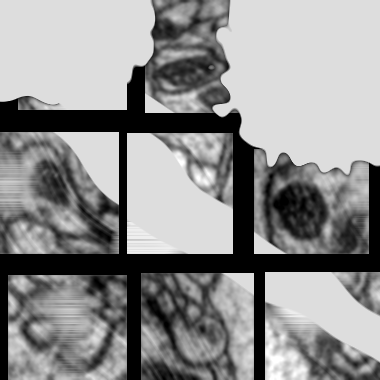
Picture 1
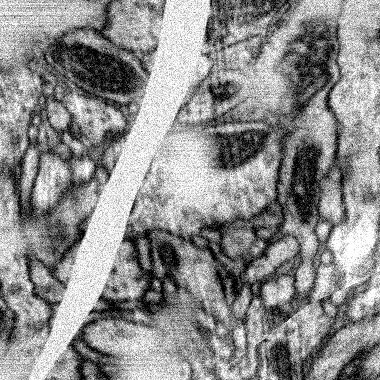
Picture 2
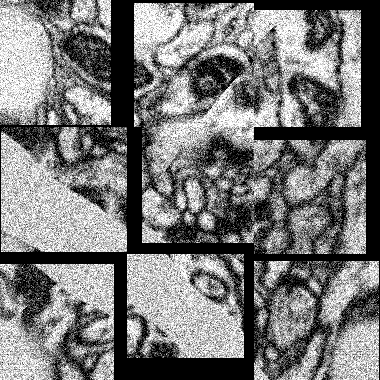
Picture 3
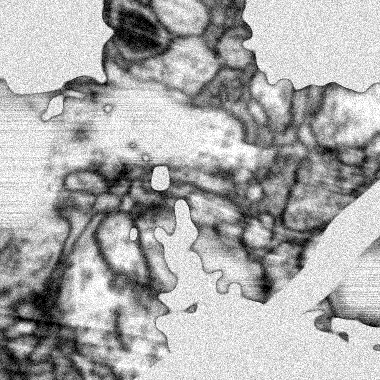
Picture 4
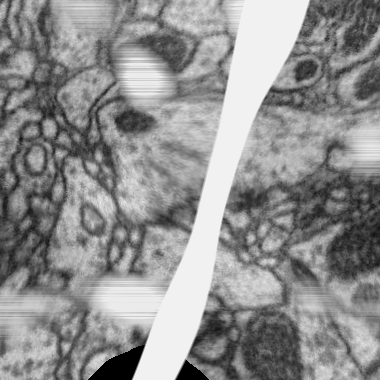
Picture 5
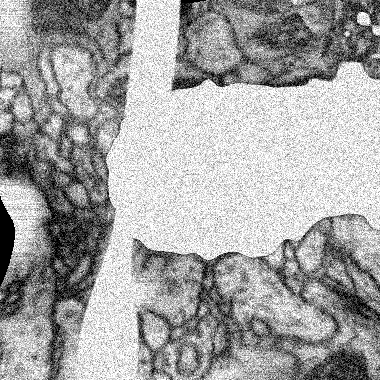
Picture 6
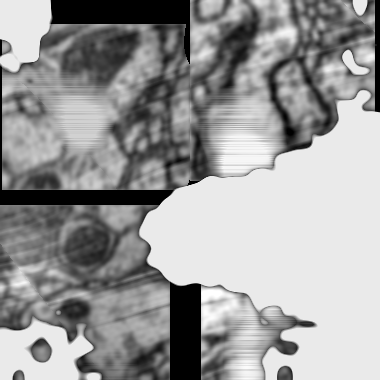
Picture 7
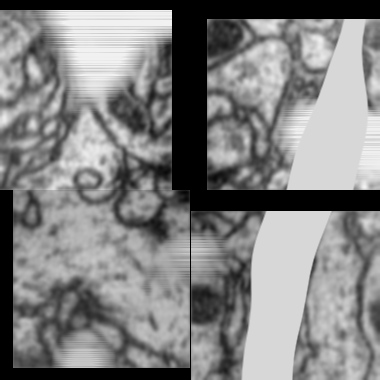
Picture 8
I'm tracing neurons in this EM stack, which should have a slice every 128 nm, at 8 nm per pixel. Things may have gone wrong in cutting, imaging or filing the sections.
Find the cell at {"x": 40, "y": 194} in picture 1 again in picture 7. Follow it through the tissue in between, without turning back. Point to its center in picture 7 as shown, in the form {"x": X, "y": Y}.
{"x": 113, "y": 325}

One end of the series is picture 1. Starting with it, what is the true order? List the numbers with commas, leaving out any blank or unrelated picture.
1, 8, 4, 7, 5, 6, 2, 3

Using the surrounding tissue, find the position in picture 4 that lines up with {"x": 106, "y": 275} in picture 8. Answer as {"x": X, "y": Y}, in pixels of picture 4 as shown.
{"x": 75, "y": 304}

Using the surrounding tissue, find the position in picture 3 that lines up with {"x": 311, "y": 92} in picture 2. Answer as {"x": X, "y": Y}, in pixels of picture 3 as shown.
{"x": 316, "y": 45}

